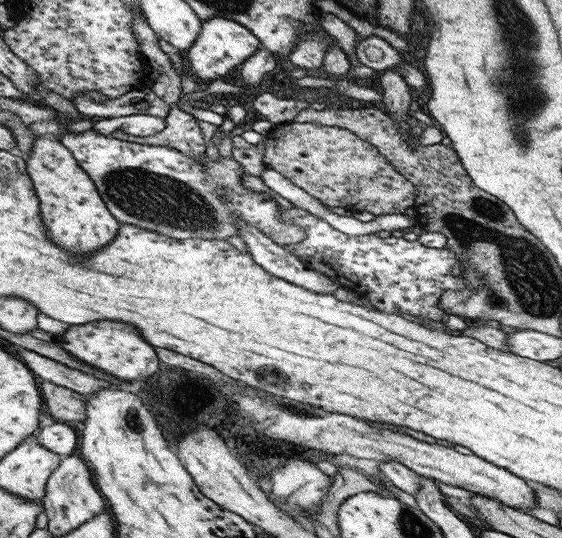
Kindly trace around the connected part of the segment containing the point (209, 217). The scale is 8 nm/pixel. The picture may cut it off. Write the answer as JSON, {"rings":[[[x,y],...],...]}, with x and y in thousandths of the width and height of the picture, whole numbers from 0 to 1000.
{"rings":[[[165,242],[133,249],[117,245],[101,260],[125,281],[141,310],[158,327],[190,392],[212,414],[230,414],[230,418],[276,429],[304,444],[365,442],[404,448],[404,441],[425,441],[422,420],[415,413],[425,407],[461,426],[472,441],[479,441],[495,457],[521,455],[543,444],[543,431],[528,416],[518,416],[496,405],[496,383],[479,361],[447,355],[429,344],[425,333],[434,318],[429,305],[415,294],[390,290],[377,299],[367,286],[361,286],[358,301],[351,301],[311,275],[244,268],[198,257],[198,253],[183,253]]]}

